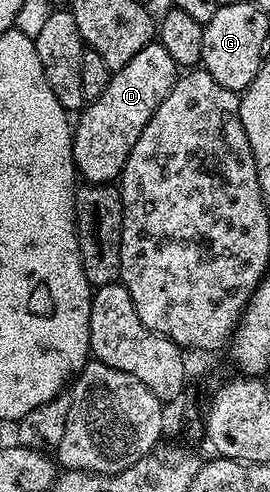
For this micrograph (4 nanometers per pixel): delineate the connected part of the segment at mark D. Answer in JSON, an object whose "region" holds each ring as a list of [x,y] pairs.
{"region":[[[152,42],[148,46],[144,46],[144,50],[140,50],[140,54],[136,54],[136,58],[132,58],[132,62],[128,62],[128,66],[117,69],[111,75],[108,86],[104,86],[104,94],[89,101],[81,109],[80,115],[77,117],[79,120],[76,120],[72,131],[74,134],[74,167],[77,175],[85,183],[109,184],[121,177],[122,168],[128,162],[128,154],[132,150],[132,146],[136,146],[136,138],[140,138],[144,126],[148,126],[148,122],[152,118],[152,114],[156,114],[160,102],[164,102],[164,98],[168,98],[179,75],[180,65],[174,61],[172,54],[168,54],[168,50],[164,50],[161,42]]]}

